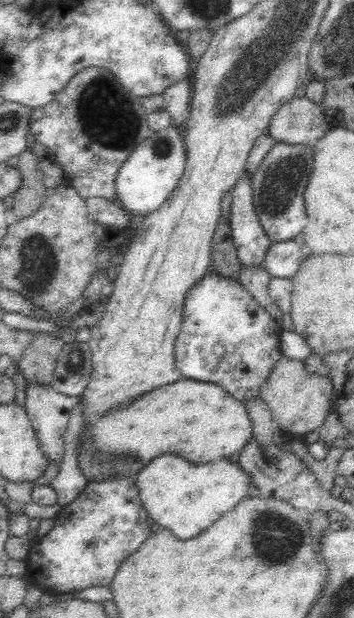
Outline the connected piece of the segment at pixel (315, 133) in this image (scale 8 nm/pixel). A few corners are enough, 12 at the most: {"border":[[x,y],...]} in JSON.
{"border":[[284,103],[270,122],[274,144],[310,145],[330,131],[322,106]]}

